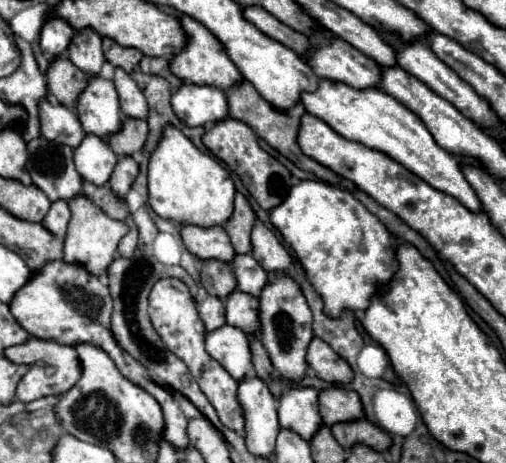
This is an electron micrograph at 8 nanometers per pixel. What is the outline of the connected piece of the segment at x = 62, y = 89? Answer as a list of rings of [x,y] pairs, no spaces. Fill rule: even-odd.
[[[65,55],[53,59],[45,75],[47,87],[51,85],[49,91],[63,105],[75,105],[77,95],[87,85],[87,75],[81,69],[75,69],[75,65],[71,65],[71,61]]]

